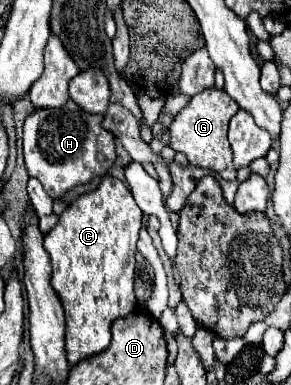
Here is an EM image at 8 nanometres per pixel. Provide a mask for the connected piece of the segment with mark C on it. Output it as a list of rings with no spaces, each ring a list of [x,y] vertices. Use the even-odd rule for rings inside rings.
[[[104,175],[98,189],[76,199],[62,215],[58,225],[44,237],[44,249],[52,263],[52,289],[58,293],[66,315],[66,353],[68,363],[76,365],[82,359],[102,353],[110,347],[110,327],[116,319],[130,315],[136,309],[134,297],[134,267],[136,267],[136,241],[142,227],[142,211],[136,205],[126,183]]]

